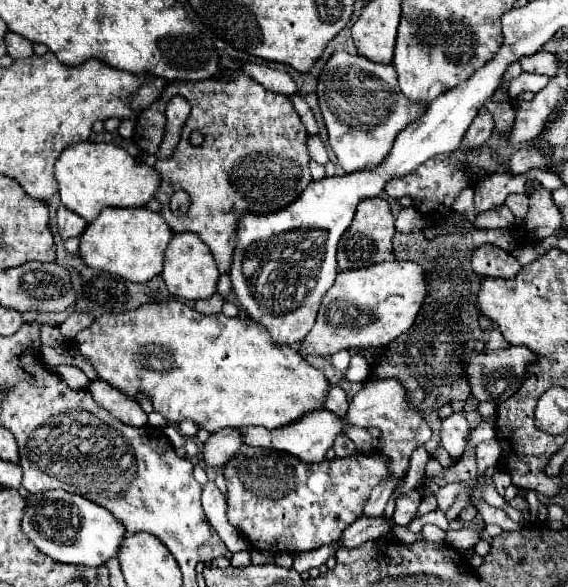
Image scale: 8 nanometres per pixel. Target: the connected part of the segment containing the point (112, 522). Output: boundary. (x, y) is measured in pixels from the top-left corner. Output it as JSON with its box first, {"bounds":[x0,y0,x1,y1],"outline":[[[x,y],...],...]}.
{"bounds":[21,490,125,566],"outline":[[[47,490],[25,498],[27,506],[21,520],[23,534],[49,558],[65,564],[85,564],[99,566],[105,564],[111,556],[117,556],[119,542],[125,536],[123,524],[111,516],[111,512],[95,506],[87,498],[65,490]]]}

